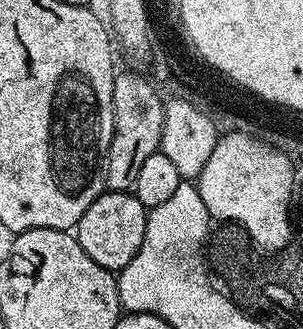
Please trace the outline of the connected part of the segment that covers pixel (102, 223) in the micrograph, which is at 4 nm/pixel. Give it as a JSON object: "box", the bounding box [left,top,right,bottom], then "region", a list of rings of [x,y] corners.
{"box":[74,191,149,273],"region":[[[131,191],[127,192],[101,192],[90,206],[86,206],[86,214],[77,222],[74,229],[76,241],[102,266],[110,273],[119,273],[120,269],[125,268],[138,254],[142,246],[142,238],[146,234],[146,222],[148,221],[149,209],[138,202],[138,198]]]}

